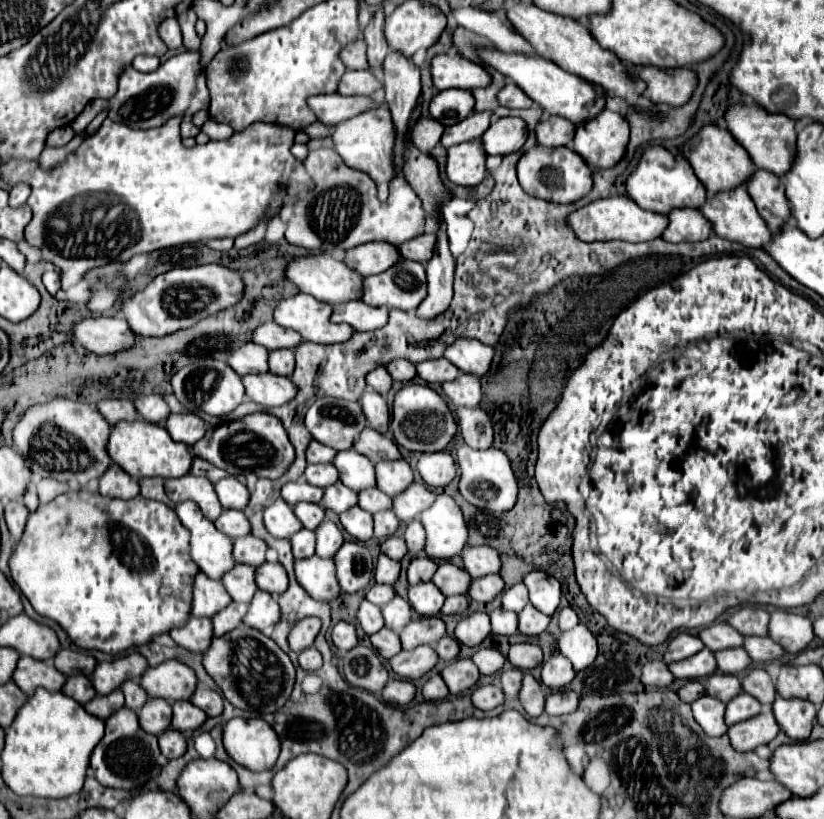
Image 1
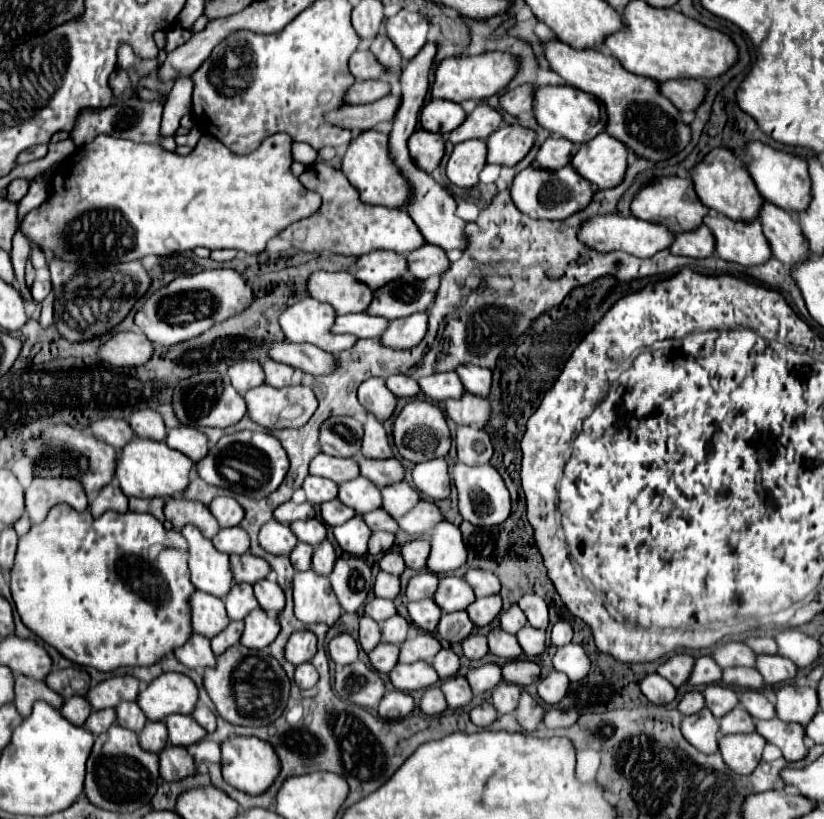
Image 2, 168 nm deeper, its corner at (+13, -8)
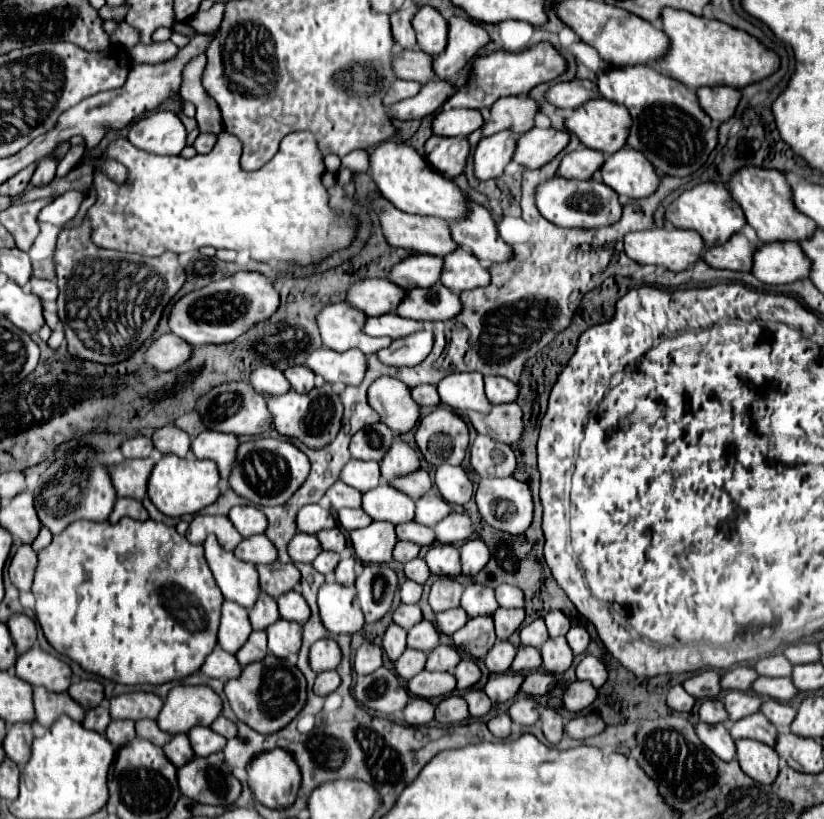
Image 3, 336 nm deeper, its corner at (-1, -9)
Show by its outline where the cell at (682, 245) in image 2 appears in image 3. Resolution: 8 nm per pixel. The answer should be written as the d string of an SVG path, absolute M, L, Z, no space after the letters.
M733 234L725 244L719 244L719 246L705 246L703 250L703 260L713 266L713 268L729 268L729 270L751 270L751 256L755 252L755 244L749 242L743 234Z

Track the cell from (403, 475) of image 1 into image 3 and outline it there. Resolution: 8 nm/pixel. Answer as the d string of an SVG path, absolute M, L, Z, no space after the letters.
M423 494L421 498L415 500L415 522L433 526L439 522L439 518L445 518L451 512L451 506L437 494Z

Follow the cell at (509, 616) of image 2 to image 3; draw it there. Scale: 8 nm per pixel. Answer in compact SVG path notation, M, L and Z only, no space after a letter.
M541 618L533 620L531 624L525 624L525 626L519 630L519 634L521 634L521 642L523 642L525 646L535 646L535 648L539 648L539 646L549 638L547 628L545 628L545 622L543 622Z

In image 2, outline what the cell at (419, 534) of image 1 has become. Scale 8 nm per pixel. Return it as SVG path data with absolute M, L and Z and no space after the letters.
M413 539L401 547L401 555L403 555L407 567L411 567L415 571L421 571L425 567L429 551L431 551L431 543L427 539Z

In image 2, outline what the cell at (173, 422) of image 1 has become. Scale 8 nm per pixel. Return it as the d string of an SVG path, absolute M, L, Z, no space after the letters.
M181 425L177 429L171 429L165 443L169 447L185 453L187 457L191 457L193 463L201 461L201 457L205 457L209 451L207 435L203 431L199 431L197 427L189 427L189 425Z

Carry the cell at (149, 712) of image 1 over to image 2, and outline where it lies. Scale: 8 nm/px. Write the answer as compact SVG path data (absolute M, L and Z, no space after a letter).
M147 723L145 729L139 733L141 737L141 747L145 751L151 751L151 753L161 753L167 745L169 745L169 739L167 739L167 727L163 723Z

